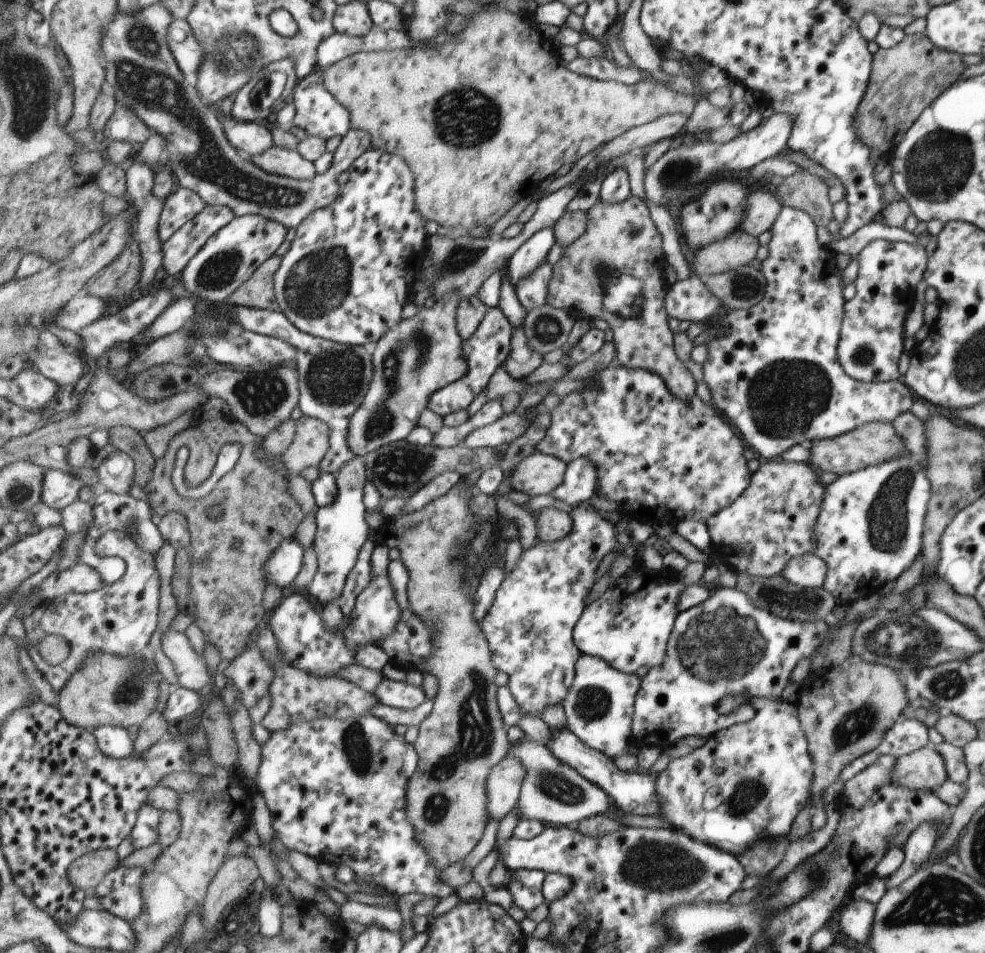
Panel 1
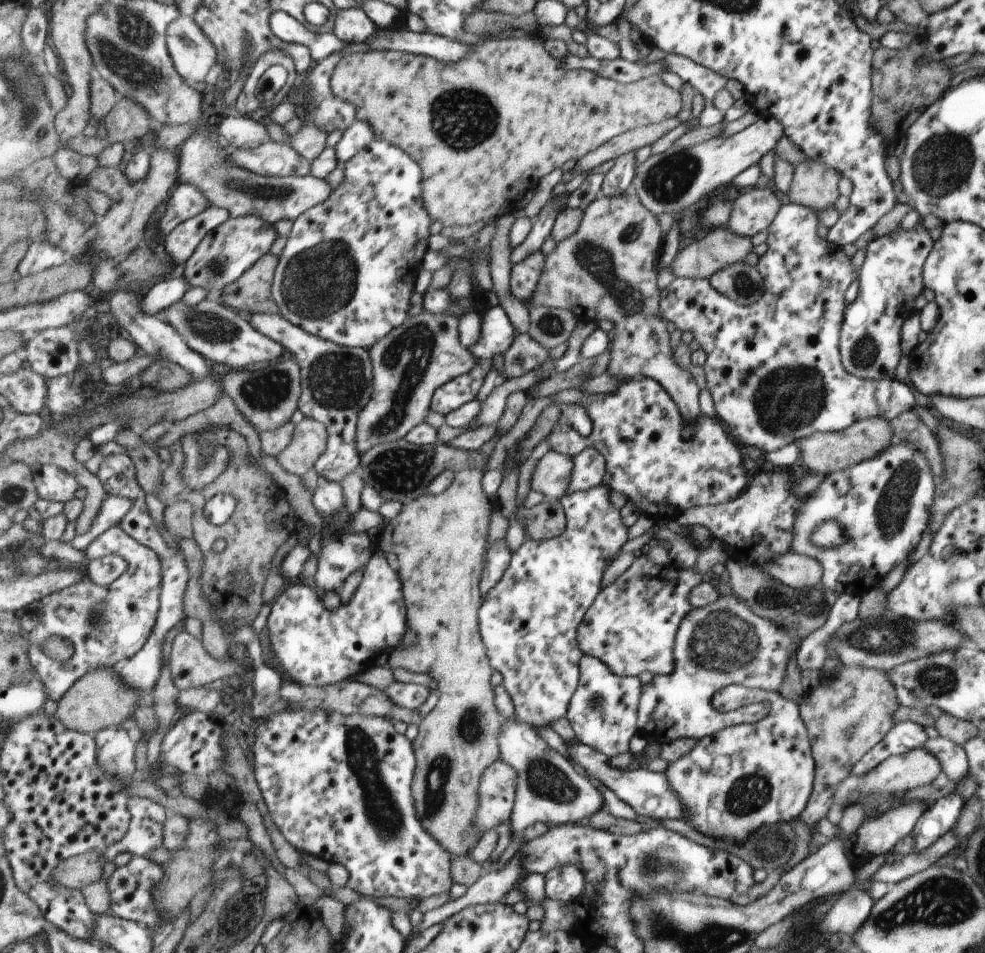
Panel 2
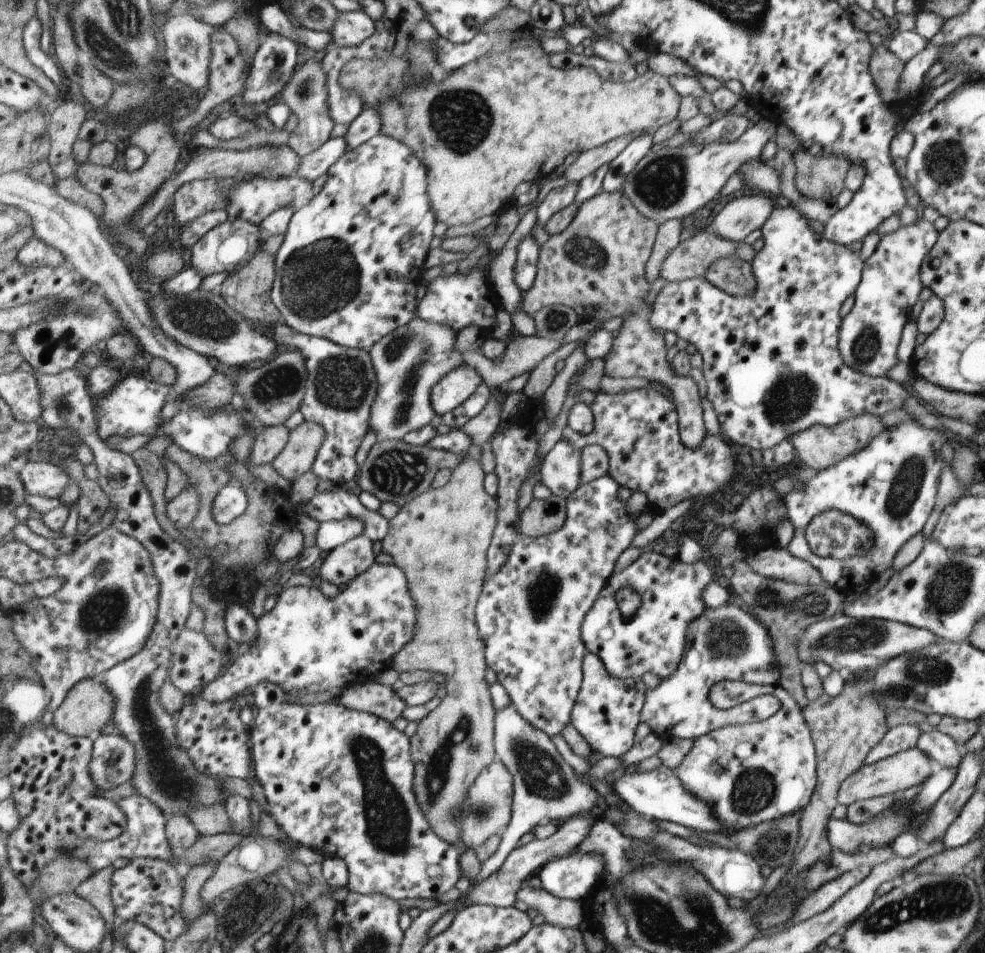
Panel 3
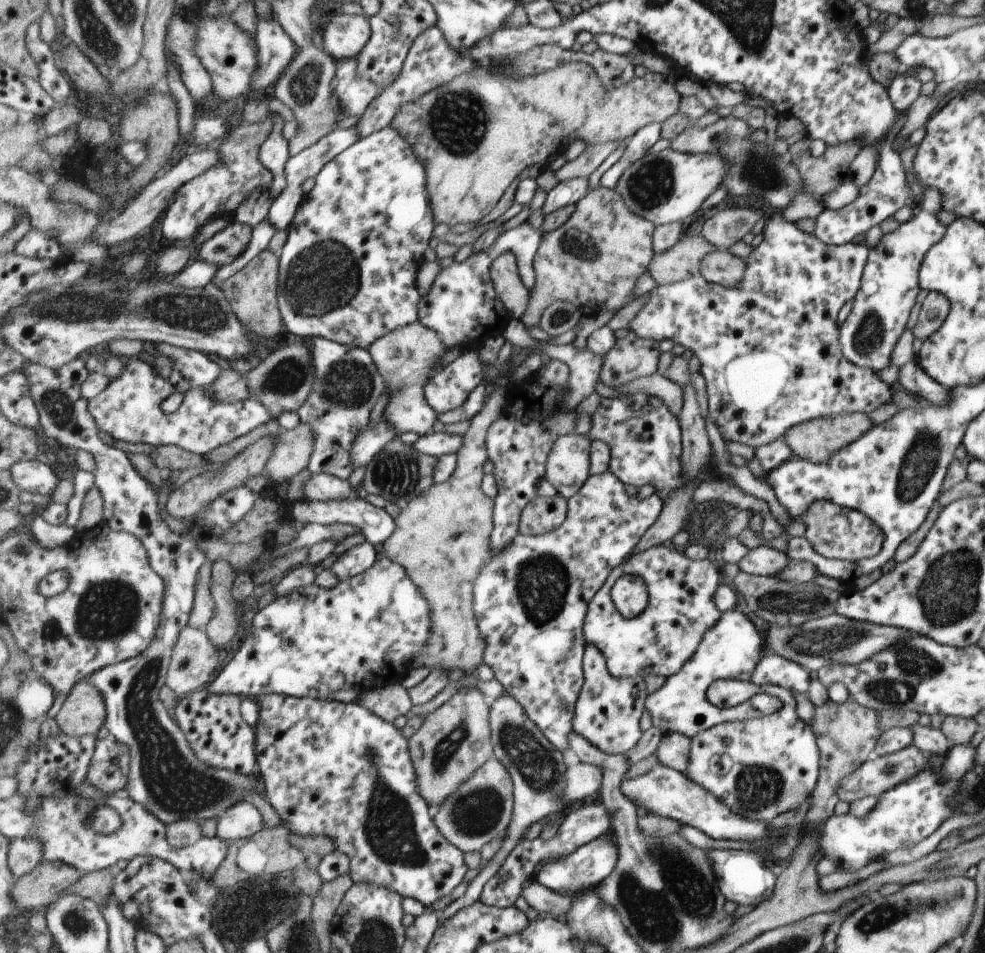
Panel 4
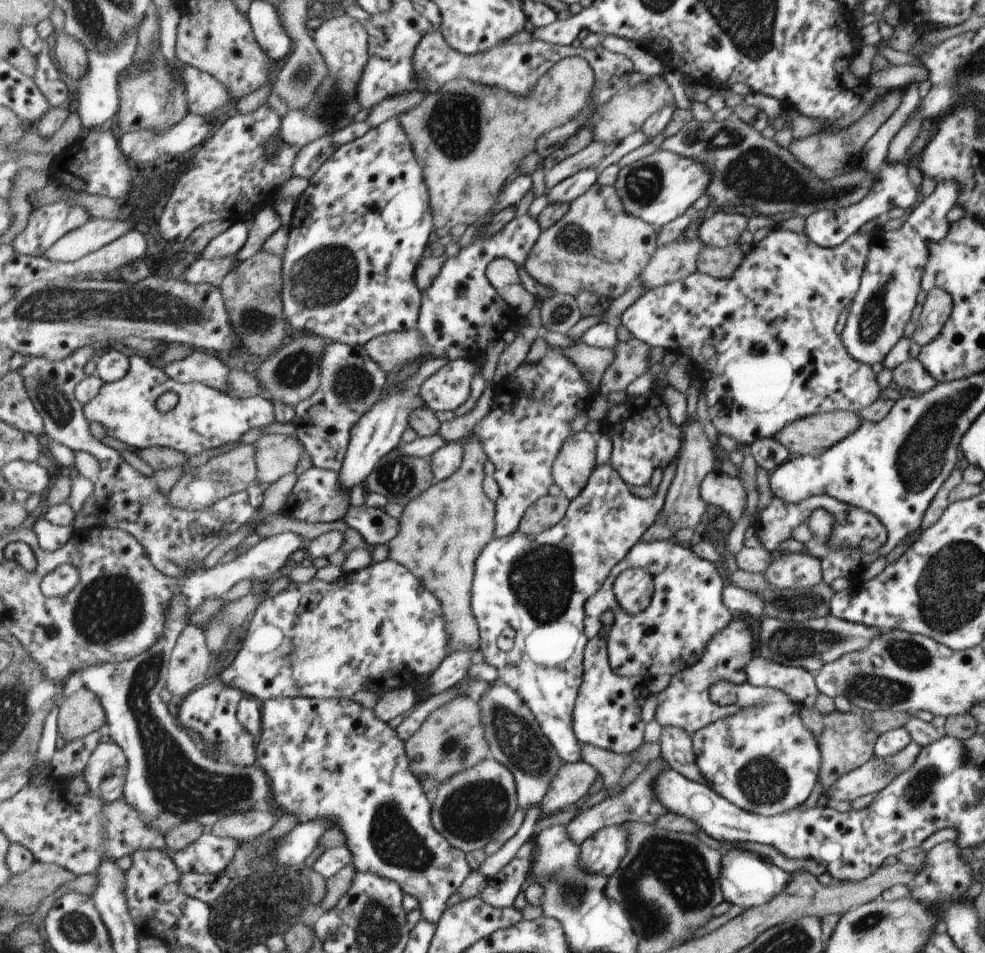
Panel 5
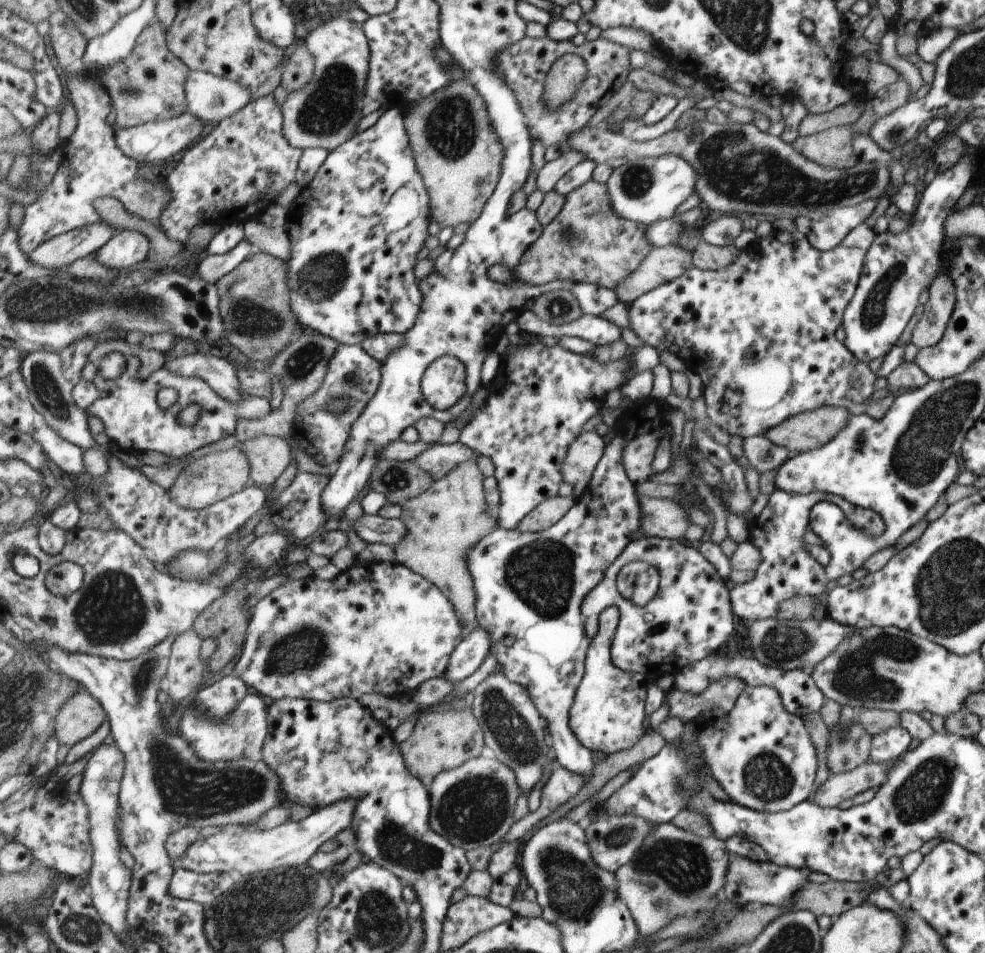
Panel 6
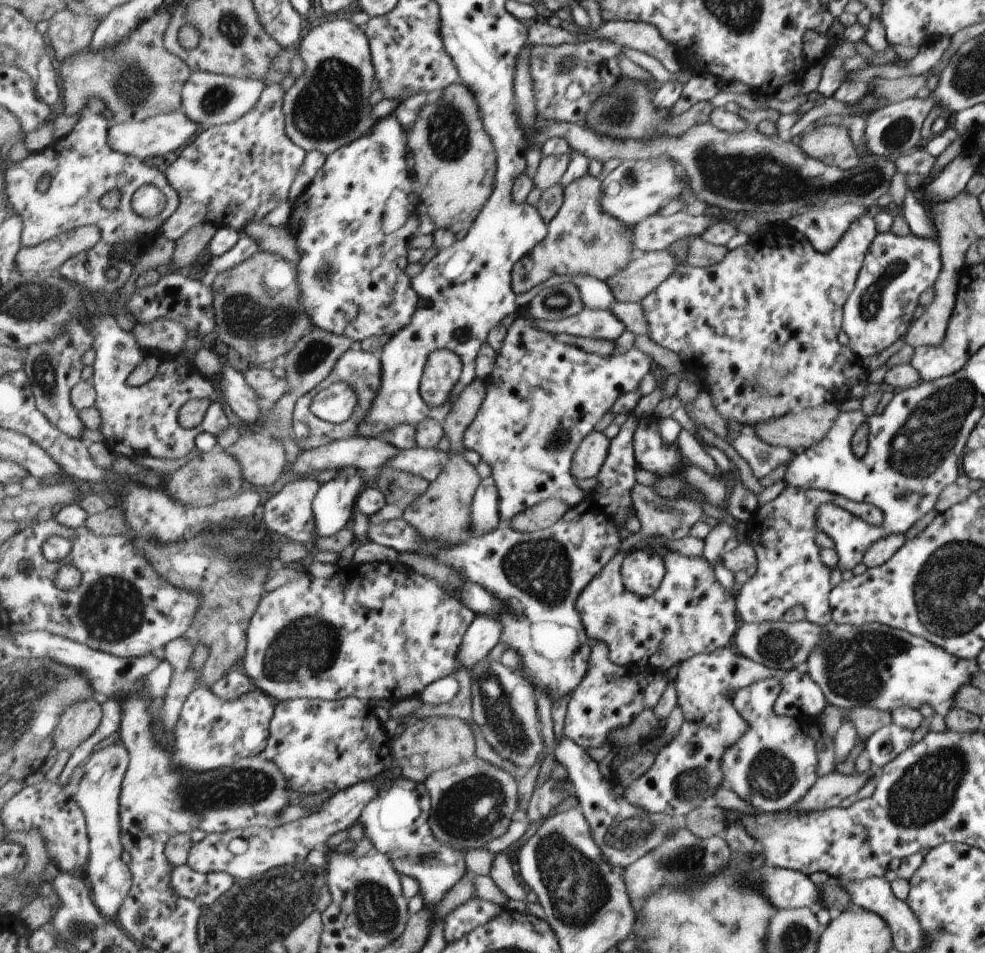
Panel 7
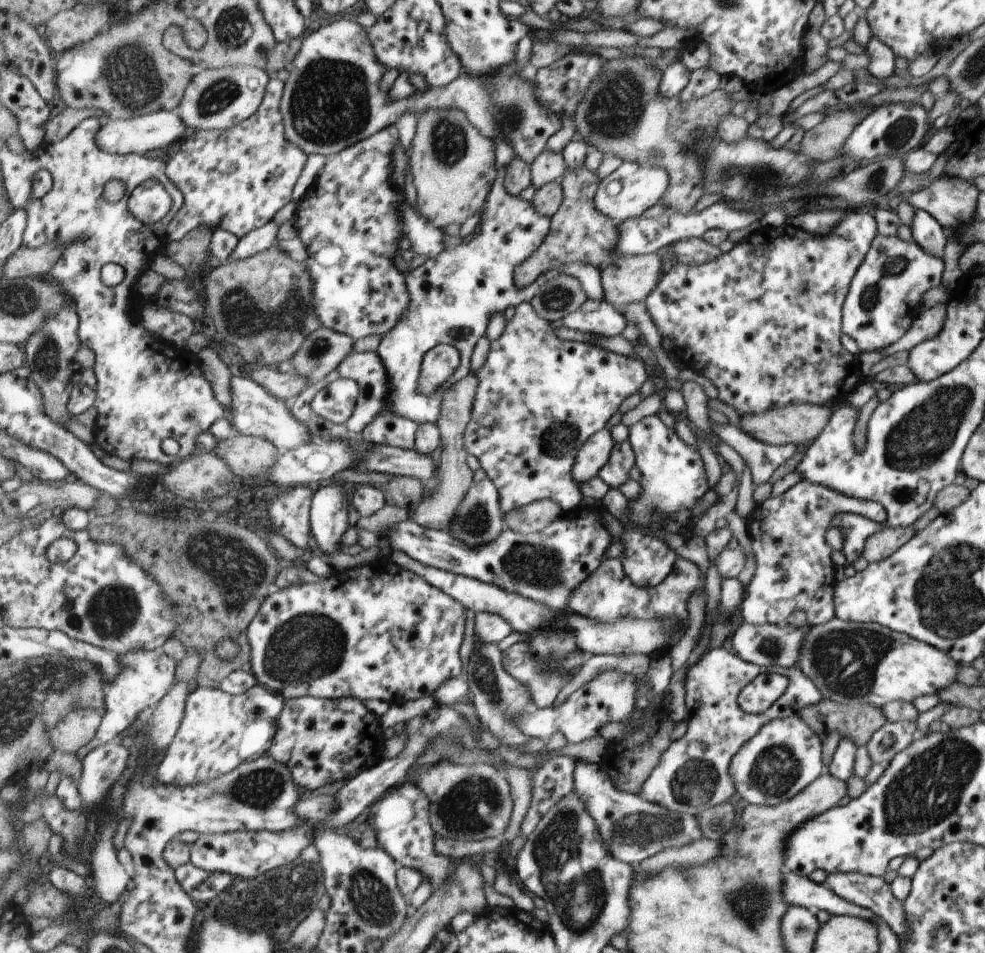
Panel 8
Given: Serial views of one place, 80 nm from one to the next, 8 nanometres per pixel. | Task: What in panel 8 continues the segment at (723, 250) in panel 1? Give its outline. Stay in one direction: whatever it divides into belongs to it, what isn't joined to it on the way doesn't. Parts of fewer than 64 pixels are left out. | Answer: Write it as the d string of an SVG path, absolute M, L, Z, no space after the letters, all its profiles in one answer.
M651 253L621 256L601 272L605 300L619 308L632 302L642 302L664 269L657 254Z

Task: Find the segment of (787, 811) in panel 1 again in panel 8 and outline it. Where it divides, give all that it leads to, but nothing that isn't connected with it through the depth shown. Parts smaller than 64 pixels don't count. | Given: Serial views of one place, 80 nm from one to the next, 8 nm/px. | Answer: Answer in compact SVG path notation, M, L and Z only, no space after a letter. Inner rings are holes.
M779 673L758 674L737 694L737 706L750 715L763 713L785 690L788 678ZM799 714L764 722L751 738L743 741L728 762L729 778L734 784L735 792L745 802L759 806L772 807L791 799L813 783L818 776L823 776L827 772L827 766L823 764L822 757L824 737L823 734L816 733Z

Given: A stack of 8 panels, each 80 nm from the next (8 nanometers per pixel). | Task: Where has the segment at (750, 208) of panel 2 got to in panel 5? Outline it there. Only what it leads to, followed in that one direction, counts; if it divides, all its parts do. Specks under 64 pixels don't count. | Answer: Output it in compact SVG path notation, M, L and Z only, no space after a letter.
M719 210L699 226L698 239L704 245L716 248L735 245L741 232L746 230L747 220L743 214Z

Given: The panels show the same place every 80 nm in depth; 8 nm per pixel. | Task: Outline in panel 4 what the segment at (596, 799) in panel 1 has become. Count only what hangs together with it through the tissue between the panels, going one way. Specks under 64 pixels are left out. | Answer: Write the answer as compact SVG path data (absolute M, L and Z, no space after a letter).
M509 694L491 704L490 721L494 758L502 761L509 769L514 780L514 813L509 830L501 841L500 849L490 858L479 874L471 881L464 897L455 899L447 905L439 916L440 926L459 911L470 907L481 898L484 886L501 870L513 849L522 841L522 837L535 824L562 815L566 805L567 771L570 759L546 736L546 733L527 716L522 704Z

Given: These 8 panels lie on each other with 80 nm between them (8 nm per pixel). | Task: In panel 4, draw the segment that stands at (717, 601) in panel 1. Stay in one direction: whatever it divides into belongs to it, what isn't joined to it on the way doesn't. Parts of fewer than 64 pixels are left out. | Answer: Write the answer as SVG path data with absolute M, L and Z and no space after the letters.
M738 608L726 610L719 615L718 622L703 634L694 654L683 663L681 670L665 679L661 687L646 696L645 710L651 724L662 735L679 733L692 738L708 728L721 723L746 721L761 716L759 710L752 708L719 709L705 698L707 686L715 679L735 679L748 681L758 660L763 656L764 640L746 614Z

